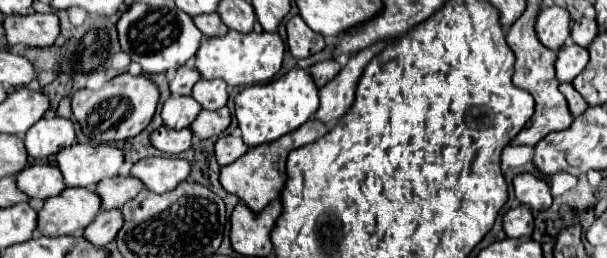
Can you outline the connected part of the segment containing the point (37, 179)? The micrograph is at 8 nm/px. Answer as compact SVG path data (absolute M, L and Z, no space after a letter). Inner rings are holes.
M51 164L27 166L23 172L17 174L17 186L29 198L39 198L39 200L47 200L65 190L61 170Z

